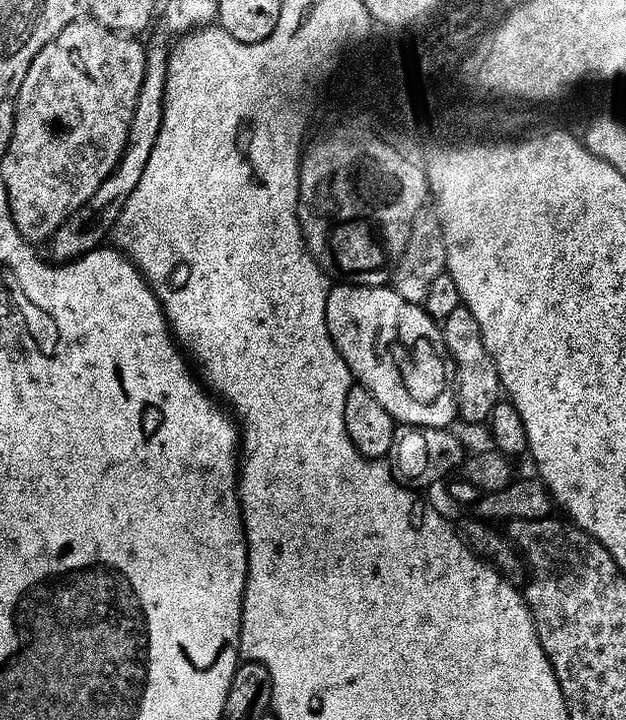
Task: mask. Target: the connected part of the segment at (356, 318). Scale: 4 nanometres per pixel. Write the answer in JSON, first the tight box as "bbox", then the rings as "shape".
{"bbox":[326,282,457,428],"shape":[[[336,282],[328,289],[328,297],[326,298],[326,326],[334,346],[340,352],[340,357],[344,359],[346,366],[352,371],[355,383],[359,387],[370,390],[370,394],[374,394],[374,398],[378,398],[378,403],[386,410],[386,414],[392,416],[393,421],[397,425],[411,424],[414,428],[448,428],[451,425],[451,420],[455,421],[457,419],[457,409],[455,407],[448,408],[447,402],[440,400],[440,395],[447,388],[450,388],[450,357],[448,355],[448,348],[444,345],[444,334],[441,325],[437,321],[432,320],[430,314],[426,314],[424,307],[417,303],[417,301],[415,304],[414,301],[407,300],[402,293],[395,292],[392,286]]]}

